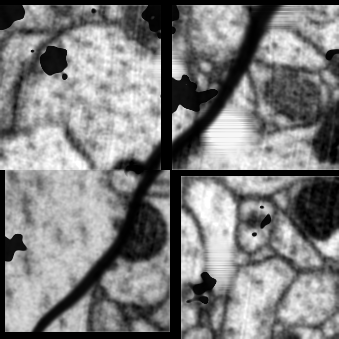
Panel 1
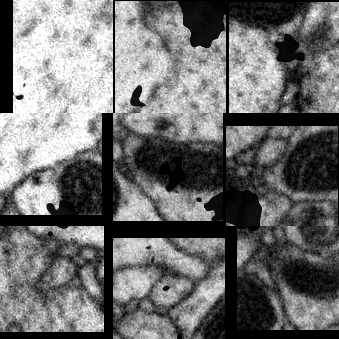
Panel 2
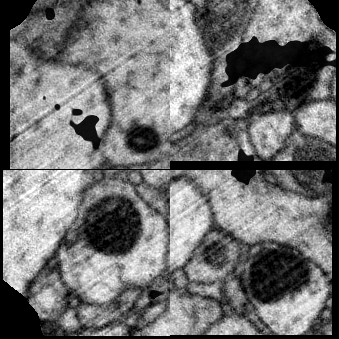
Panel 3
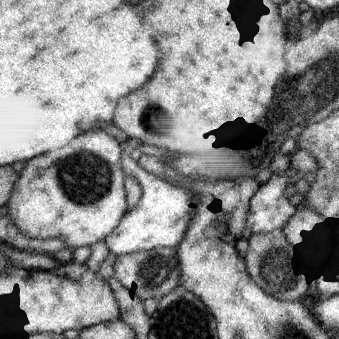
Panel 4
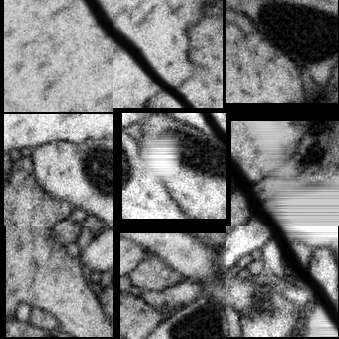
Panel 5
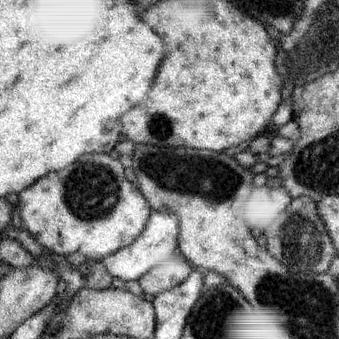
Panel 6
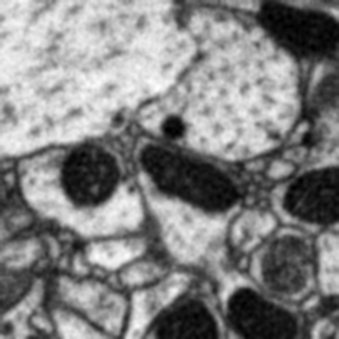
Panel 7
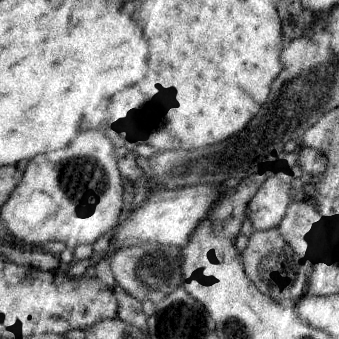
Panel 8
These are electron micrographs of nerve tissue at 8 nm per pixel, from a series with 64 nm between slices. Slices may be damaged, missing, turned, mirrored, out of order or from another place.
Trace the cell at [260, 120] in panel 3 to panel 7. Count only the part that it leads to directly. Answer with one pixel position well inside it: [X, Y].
[252, 227]

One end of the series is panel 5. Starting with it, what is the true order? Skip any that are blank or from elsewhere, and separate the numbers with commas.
5, 2, 7, 6, 1, 3, 4, 8

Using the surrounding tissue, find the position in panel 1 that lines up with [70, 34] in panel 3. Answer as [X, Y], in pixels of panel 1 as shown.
[8, 113]

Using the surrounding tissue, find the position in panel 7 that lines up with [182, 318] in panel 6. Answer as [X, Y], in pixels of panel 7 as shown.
[152, 317]

